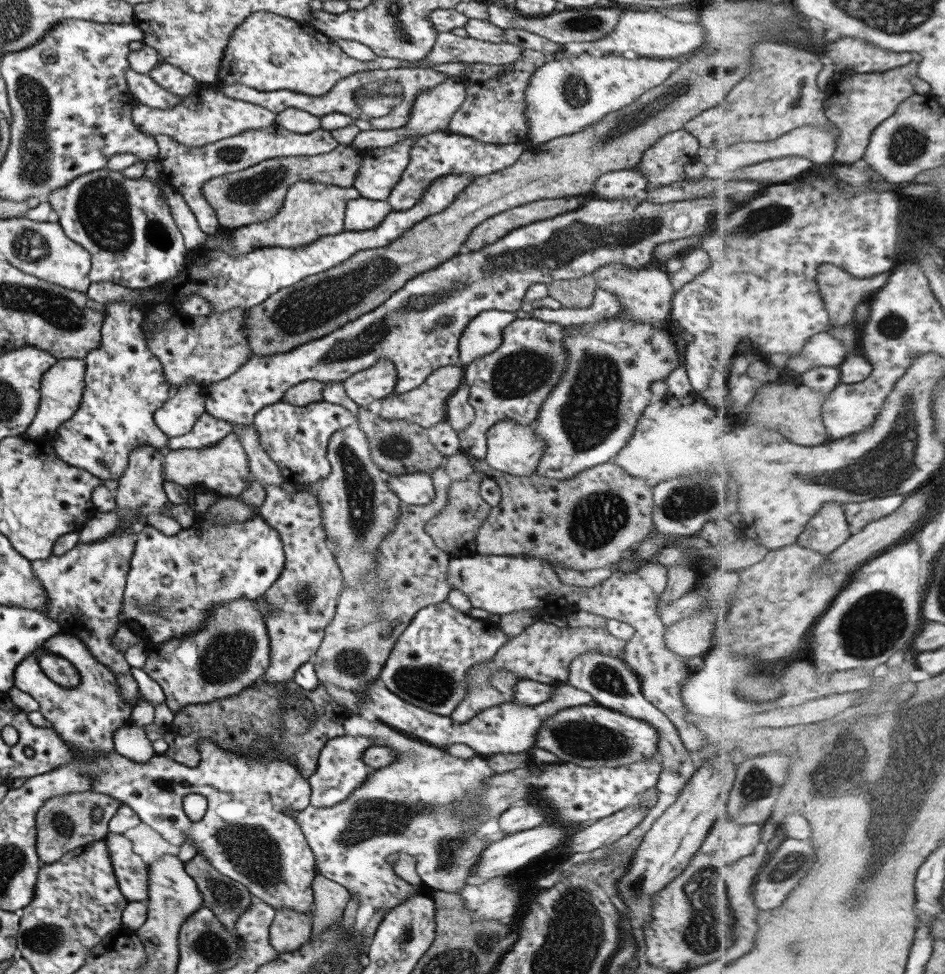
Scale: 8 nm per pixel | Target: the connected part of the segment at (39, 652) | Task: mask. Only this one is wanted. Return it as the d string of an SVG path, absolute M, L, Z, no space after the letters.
M43 644L35 650L34 654L45 675L56 684L64 688L74 688L81 683L78 669L68 659L48 652L43 648Z

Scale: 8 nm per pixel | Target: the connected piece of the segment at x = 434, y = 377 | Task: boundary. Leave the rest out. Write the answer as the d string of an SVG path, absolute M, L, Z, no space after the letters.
M459 364L437 368L418 388L385 397L378 415L386 420L407 420L425 429L432 428L446 420L448 399L456 392L463 378L465 378L465 371Z

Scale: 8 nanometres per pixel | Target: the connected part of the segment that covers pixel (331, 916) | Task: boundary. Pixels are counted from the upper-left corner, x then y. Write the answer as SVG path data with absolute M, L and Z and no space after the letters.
M317 873L314 877L313 893L311 939L324 932L331 924L342 919L344 908L351 898L347 888L322 876L320 873Z

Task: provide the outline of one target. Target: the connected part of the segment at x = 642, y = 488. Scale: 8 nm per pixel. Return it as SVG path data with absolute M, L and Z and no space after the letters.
M484 459L473 462L473 465L476 469L481 470L487 479L494 480L500 488L500 494L502 494L502 503L498 503L498 506L490 508L491 511L488 513L486 521L478 529L478 535L476 535L475 539L477 554L488 556L534 556L535 558L541 558L544 562L552 565L553 568L554 564L559 564L559 566L571 568L572 570L586 571L604 567L611 568L628 555L630 549L642 542L642 540L646 540L647 536L650 536L654 532L652 518L652 510L654 508L653 494L647 481L645 479L636 479L634 476L630 477L624 469L610 462L594 466L586 471L582 471L582 473L578 473L578 475L570 479L564 479L564 481L540 476L536 472L528 477L511 476L510 474L490 468L490 465Z

